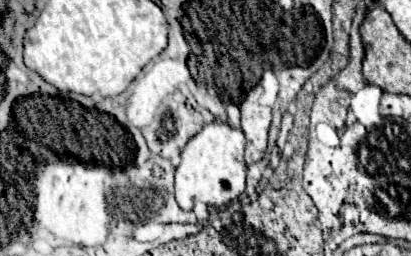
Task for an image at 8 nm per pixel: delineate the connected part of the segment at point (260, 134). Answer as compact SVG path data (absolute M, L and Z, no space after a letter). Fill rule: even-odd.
M255 85L245 99L239 103L241 109L241 127L247 137L245 161L255 163L263 157L267 149L267 131L271 125L271 107L261 103L263 87Z

